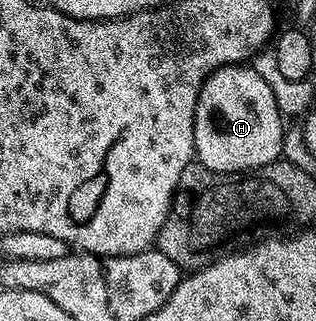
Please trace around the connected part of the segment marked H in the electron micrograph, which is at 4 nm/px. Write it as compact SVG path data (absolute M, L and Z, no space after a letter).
M250 64L226 65L213 71L205 79L197 95L193 123L195 157L198 164L218 173L247 173L250 169L280 160L284 132L285 118L277 107L277 99L273 99L269 83L265 83L265 79L261 79L261 75L257 75L257 71Z

